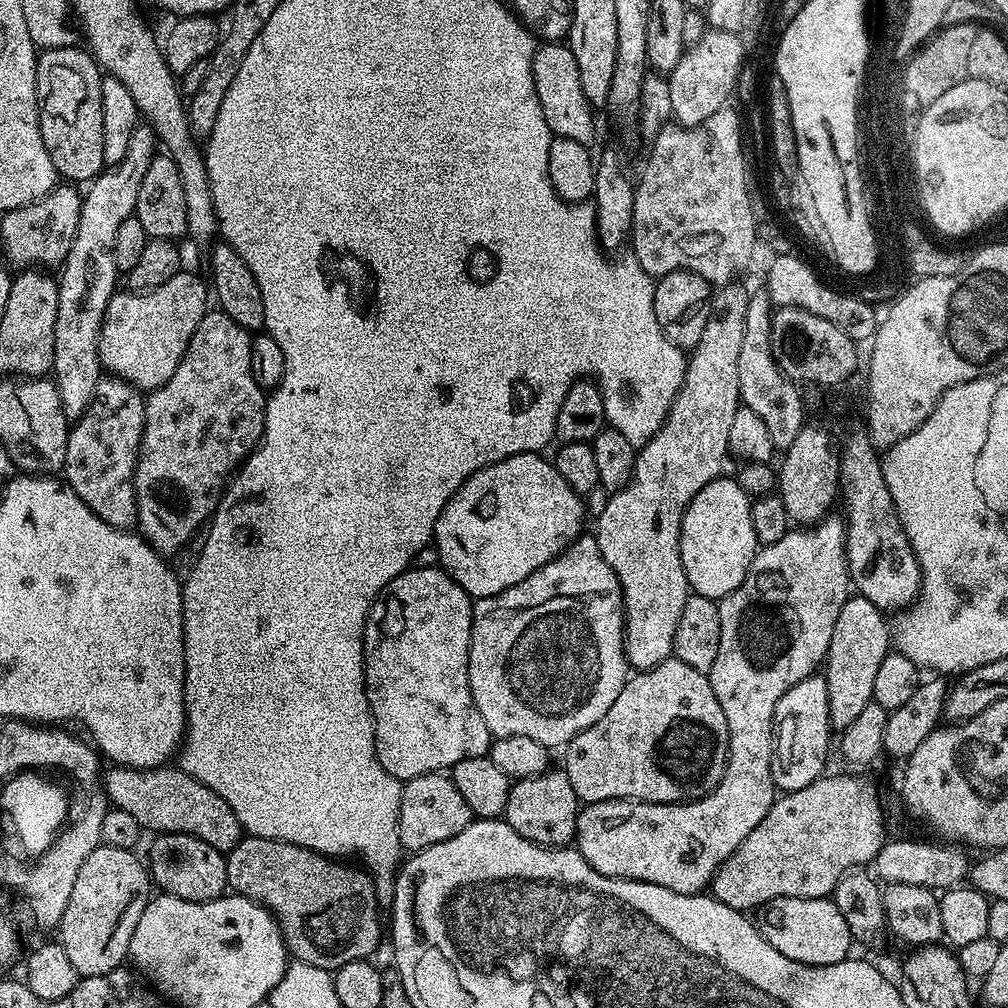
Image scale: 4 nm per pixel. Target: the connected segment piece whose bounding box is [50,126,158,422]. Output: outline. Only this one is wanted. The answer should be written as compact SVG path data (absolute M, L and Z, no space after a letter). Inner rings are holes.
M138 126L134 134L130 134L130 146L126 146L126 154L122 162L105 167L104 171L87 185L80 201L80 217L78 230L74 234L74 242L70 246L70 254L66 254L64 263L58 272L58 322L54 322L54 362L52 363L51 379L56 381L58 398L62 398L62 410L69 422L79 420L96 397L96 387L102 379L100 362L100 328L104 325L106 306L118 291L116 279L118 273L114 262L114 237L118 234L118 226L126 222L128 216L136 211L138 190L142 186L142 174L153 156L157 155L158 141L151 127Z

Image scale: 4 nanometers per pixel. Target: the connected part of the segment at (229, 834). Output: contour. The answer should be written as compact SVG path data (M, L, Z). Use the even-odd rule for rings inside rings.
M112 766L109 769L109 772L107 769L102 776L102 789L109 805L134 814L134 818L138 818L141 829L148 831L149 828L149 833L152 834L162 832L190 834L194 838L202 838L202 842L210 842L210 846L214 846L219 852L225 854L242 839L242 829L234 810L230 810L230 806L226 806L224 799L214 794L214 790L210 790L210 786L198 782L192 776L187 776L185 772L180 771L179 767L161 766L137 770Z

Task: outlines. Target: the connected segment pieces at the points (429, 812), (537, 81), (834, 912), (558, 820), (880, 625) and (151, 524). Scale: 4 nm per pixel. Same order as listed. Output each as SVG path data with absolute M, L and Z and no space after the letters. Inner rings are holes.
M427 772L413 780L403 781L398 814L401 849L415 854L438 842L446 842L454 838L454 834L466 830L466 826L472 823L473 819L470 806L466 806L466 798L462 798L458 786L454 786L451 775Z
M544 42L539 45L532 59L534 74L534 90L538 90L538 102L542 105L542 115L546 118L546 126L553 136L574 138L574 142L591 145L592 135L596 132L596 120L592 117L593 105L589 104L586 94L582 94L582 78L578 78L578 62L574 62L574 54L564 42Z
M829 897L774 898L759 909L758 915L758 927L766 942L770 942L778 954L786 954L786 958L794 962L830 966L834 962L849 959L851 952L848 951L854 948L850 926L846 926L842 910L838 910L838 906Z
M549 770L513 783L503 819L530 842L544 848L562 848L573 843L576 818L581 807L581 801L574 794L574 786L570 786L570 778L566 778L564 771Z
M859 594L849 595L848 601L842 606L838 614L838 622L834 622L834 635L830 638L828 654L824 657L822 675L826 682L826 690L830 698L830 718L833 729L843 730L858 718L868 704L873 703L874 677L878 674L878 666L882 666L882 658L886 658L890 651L890 624L885 613L881 612L874 602Z
M210 310L198 330L194 330L194 338L190 338L182 362L178 362L178 370L170 374L161 388L147 393L142 442L134 470L136 522L140 535L165 558L172 558L196 531L199 533L205 527L230 477L264 439L266 392L254 382L254 373L250 371L251 345L252 336L234 318Z

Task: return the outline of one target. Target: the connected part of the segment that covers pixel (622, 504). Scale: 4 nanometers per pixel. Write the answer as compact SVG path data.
M740 282L725 284L713 295L710 318L706 318L702 338L690 349L684 381L668 411L668 417L647 442L639 445L628 485L611 493L606 510L594 520L594 535L602 558L606 558L610 570L614 570L624 592L624 655L636 670L658 666L673 655L678 618L682 618L682 606L686 606L690 595L686 570L680 557L680 527L694 494L723 473L720 471L724 468L724 459L730 456L730 425L734 422L734 414L742 407L738 357L742 350L742 337L746 334L749 295L749 289L744 289Z

